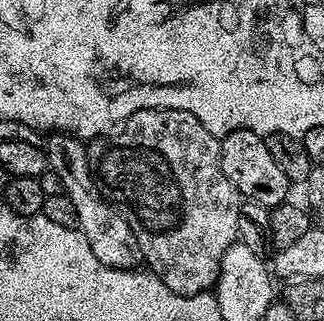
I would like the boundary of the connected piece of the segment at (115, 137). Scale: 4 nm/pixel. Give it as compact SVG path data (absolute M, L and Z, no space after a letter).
M149 108L132 114L123 124L118 125L112 132L104 136L96 136L86 144L86 153L90 163L90 173L103 196L121 212L122 217L132 226L132 234L136 234L136 242L140 242L142 259L148 265L149 271L159 276L176 294L191 296L197 292L210 292L218 283L218 271L220 262L226 251L238 240L238 227L240 226L240 214L242 213L243 197L238 195L236 186L228 182L228 178L222 169L222 145L219 137L213 136L192 114L184 110L168 110L167 108Z

